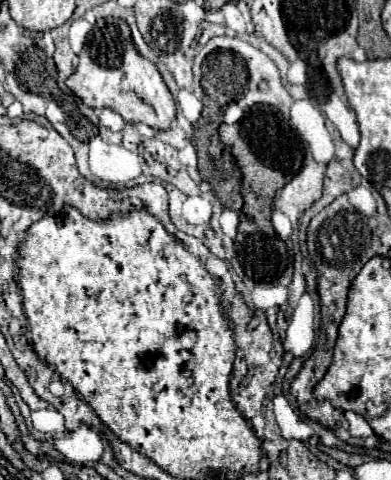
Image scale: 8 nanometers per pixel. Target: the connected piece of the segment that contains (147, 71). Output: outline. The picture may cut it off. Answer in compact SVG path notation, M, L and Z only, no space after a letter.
M116 17L116 25L110 23L106 27L94 27L78 59L78 67L68 77L66 85L88 107L108 107L120 113L128 123L146 123L158 131L170 127L176 117L176 101L166 87L158 67L134 49L126 21Z

